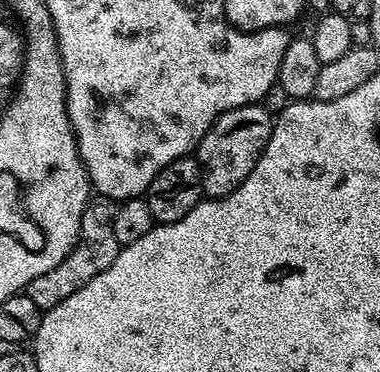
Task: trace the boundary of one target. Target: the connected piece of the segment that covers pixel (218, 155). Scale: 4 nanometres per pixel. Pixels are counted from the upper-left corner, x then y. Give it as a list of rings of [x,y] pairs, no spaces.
[[[257,104],[234,108],[213,122],[194,151],[194,157],[202,168],[204,192],[208,198],[227,198],[240,187],[246,176],[250,176],[270,140],[273,121],[273,115],[263,105]]]

